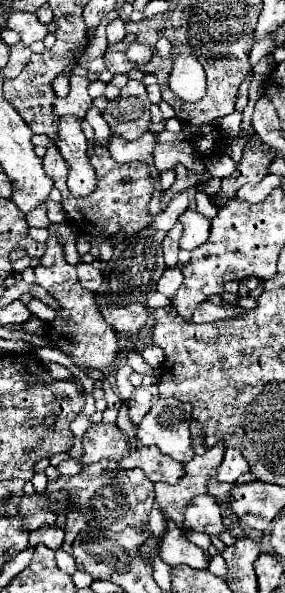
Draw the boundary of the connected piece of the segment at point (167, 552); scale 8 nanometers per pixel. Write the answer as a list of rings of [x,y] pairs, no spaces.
[[[173,519],[167,521],[167,531],[159,541],[159,557],[171,567],[189,565],[195,569],[207,569],[209,565],[203,551],[187,539],[187,535],[177,527]]]

